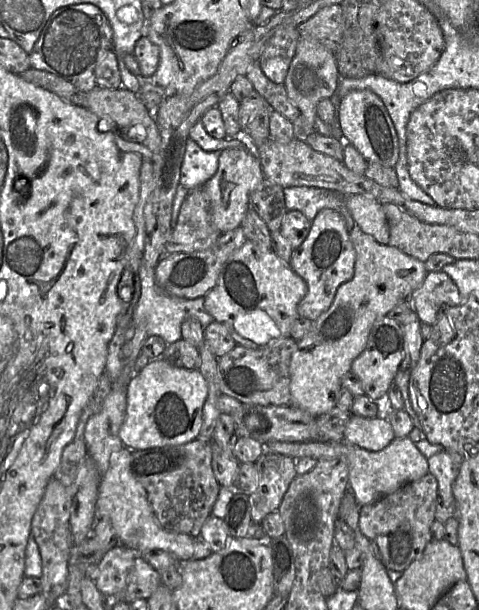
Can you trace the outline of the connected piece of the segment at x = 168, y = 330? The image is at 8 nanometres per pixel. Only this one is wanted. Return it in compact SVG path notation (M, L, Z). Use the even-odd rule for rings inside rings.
M144 261L141 262L138 277L141 284L140 299L134 309L132 325L145 327L147 336L159 336L167 345L182 339L181 324L188 318L199 321L203 328L215 321L204 308L204 297L195 299L184 299L166 294L155 282L155 268L148 266Z

